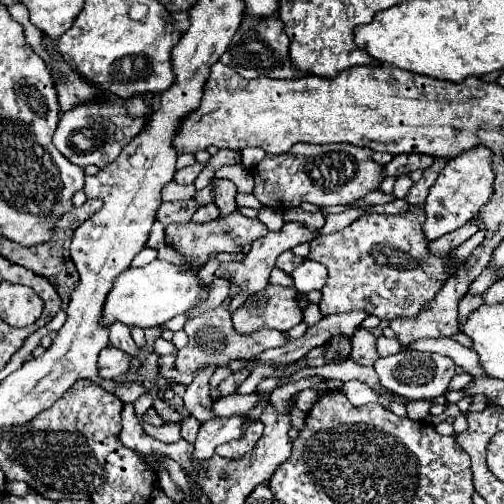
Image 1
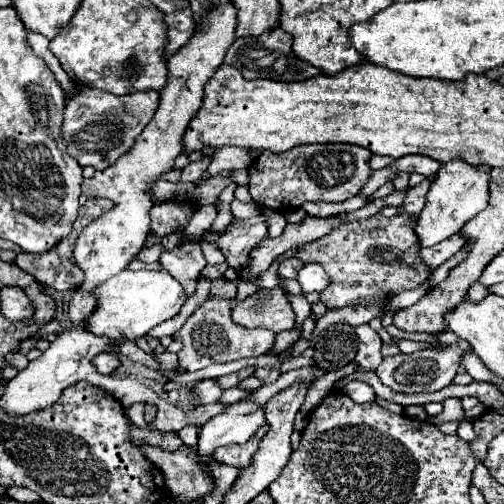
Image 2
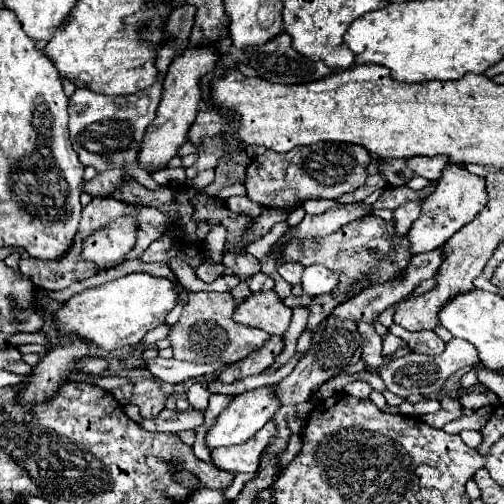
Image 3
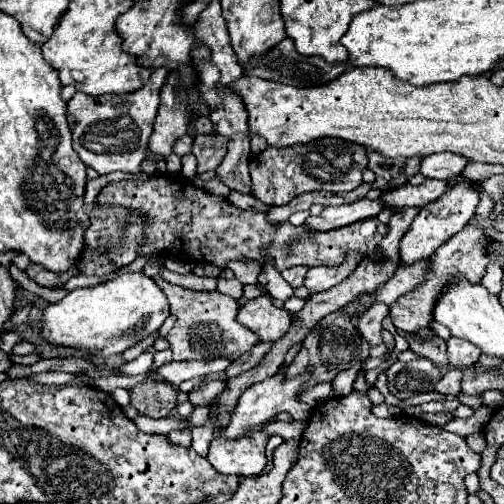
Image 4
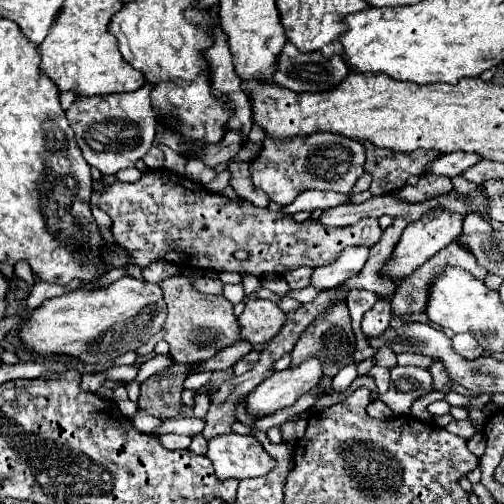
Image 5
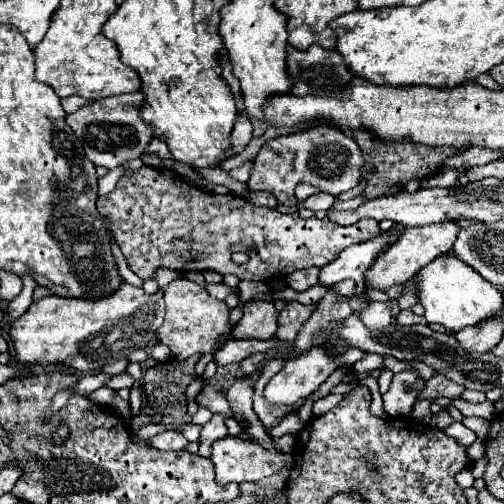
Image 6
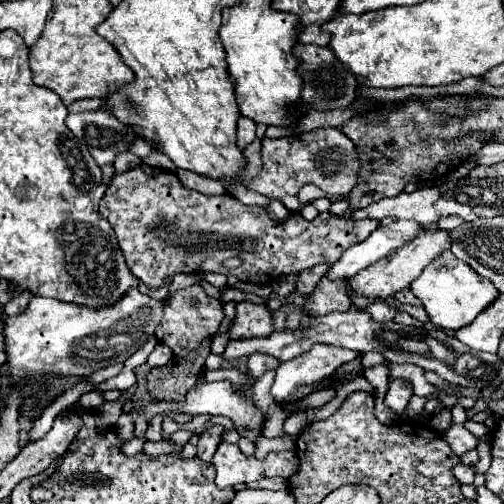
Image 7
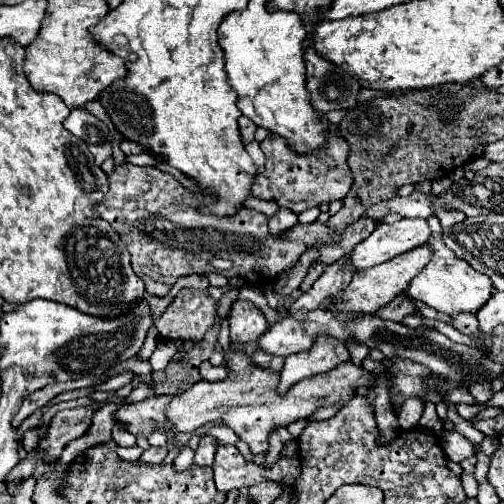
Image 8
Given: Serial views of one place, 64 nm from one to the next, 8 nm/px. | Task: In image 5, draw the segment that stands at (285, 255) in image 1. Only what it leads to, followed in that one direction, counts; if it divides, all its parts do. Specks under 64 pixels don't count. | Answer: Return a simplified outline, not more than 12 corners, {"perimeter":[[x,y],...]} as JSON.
{"perimeter":[[300,266],[286,272],[290,288],[306,288],[312,268]]}

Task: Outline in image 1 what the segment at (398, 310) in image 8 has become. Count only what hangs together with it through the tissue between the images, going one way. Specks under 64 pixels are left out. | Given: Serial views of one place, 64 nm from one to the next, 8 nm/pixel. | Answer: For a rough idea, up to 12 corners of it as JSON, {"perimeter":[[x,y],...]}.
{"perimeter":[[368,330],[354,332],[350,358],[374,366],[380,358]]}

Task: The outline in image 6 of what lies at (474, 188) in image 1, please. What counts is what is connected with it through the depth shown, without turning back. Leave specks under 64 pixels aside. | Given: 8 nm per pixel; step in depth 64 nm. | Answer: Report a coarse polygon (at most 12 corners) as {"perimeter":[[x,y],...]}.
{"perimeter":[[456,220],[404,228],[368,272],[384,290],[452,250]]}

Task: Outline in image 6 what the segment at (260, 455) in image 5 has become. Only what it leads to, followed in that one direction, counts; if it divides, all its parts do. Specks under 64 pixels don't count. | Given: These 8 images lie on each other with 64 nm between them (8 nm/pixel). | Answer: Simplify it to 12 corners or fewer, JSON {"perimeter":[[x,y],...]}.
{"perimeter":[[224,436],[212,444],[216,482],[254,482],[294,464],[290,454]]}

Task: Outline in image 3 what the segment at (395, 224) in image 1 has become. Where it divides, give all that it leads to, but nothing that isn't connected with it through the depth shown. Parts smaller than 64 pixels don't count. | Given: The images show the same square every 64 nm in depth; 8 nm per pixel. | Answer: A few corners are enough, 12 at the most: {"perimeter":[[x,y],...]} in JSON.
{"perimeter":[[362,216],[316,240],[292,240],[286,262],[322,264],[334,292],[404,278],[408,236]]}

